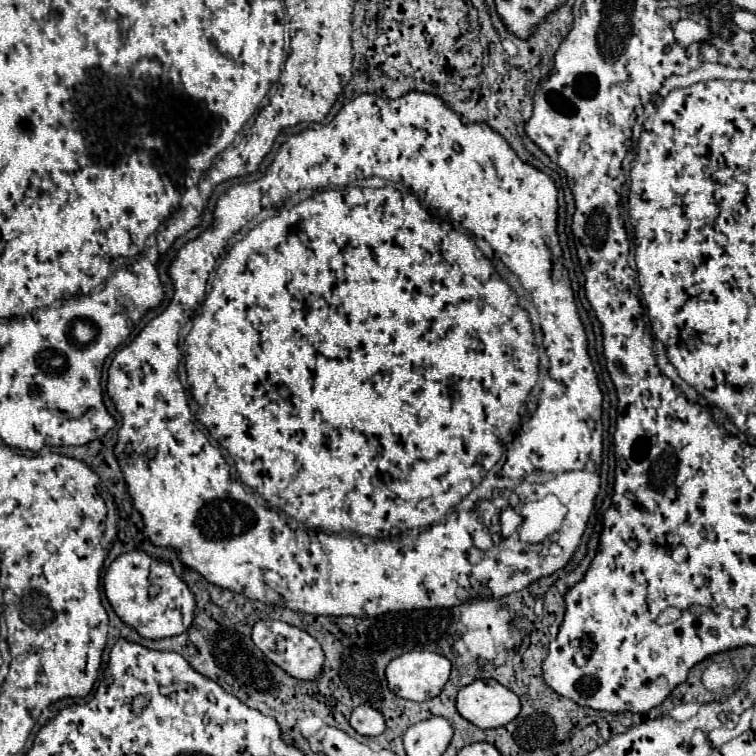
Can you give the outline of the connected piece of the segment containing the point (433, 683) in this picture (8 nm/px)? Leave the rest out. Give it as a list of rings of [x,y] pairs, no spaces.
[[[410,651],[386,667],[388,689],[410,701],[428,701],[436,697],[450,677],[450,661],[430,651]]]

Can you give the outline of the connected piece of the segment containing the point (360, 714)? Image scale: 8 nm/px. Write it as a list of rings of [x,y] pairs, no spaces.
[[[360,705],[360,707],[356,707],[352,711],[350,725],[354,727],[354,731],[358,735],[364,735],[364,737],[376,737],[386,729],[382,713],[372,709],[372,707],[368,707],[368,705]]]

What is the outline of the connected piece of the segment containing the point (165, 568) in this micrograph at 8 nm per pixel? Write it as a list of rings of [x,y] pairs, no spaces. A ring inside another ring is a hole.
[[[130,551],[112,561],[104,575],[104,591],[114,613],[146,639],[164,639],[184,633],[194,619],[194,595],[188,585],[174,575],[168,563],[160,563],[144,551]],[[148,585],[158,585],[160,593],[152,599]]]

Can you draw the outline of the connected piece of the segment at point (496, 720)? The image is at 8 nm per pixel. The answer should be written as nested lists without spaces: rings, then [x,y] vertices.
[[[478,679],[458,691],[458,713],[480,729],[494,729],[510,723],[520,713],[520,699],[494,679]]]

